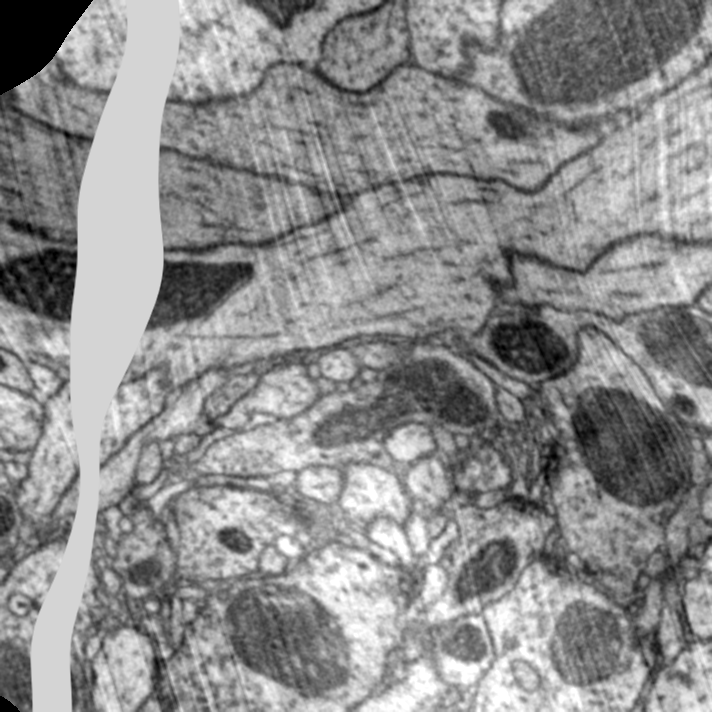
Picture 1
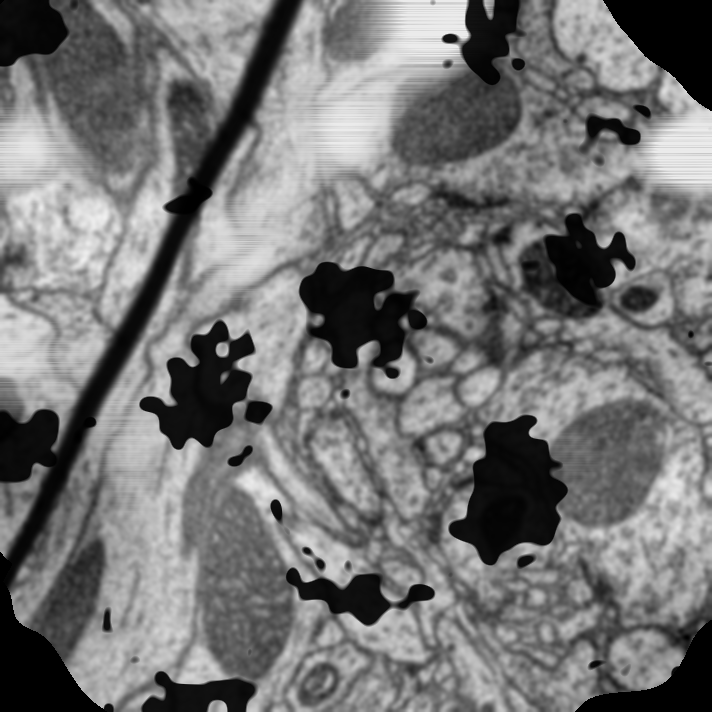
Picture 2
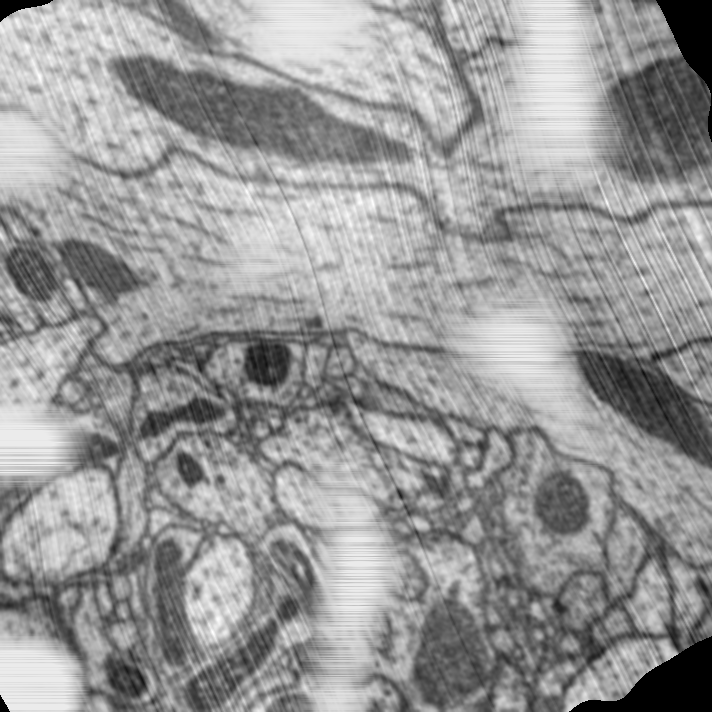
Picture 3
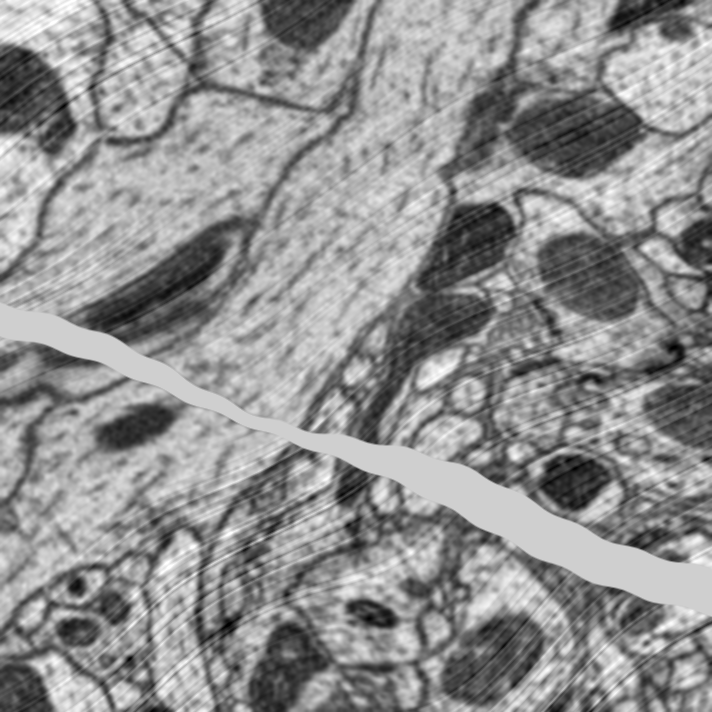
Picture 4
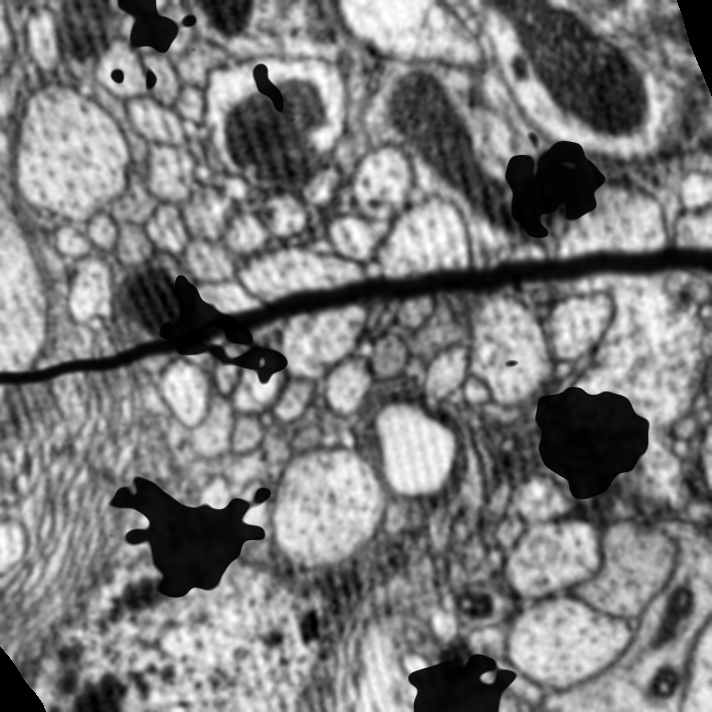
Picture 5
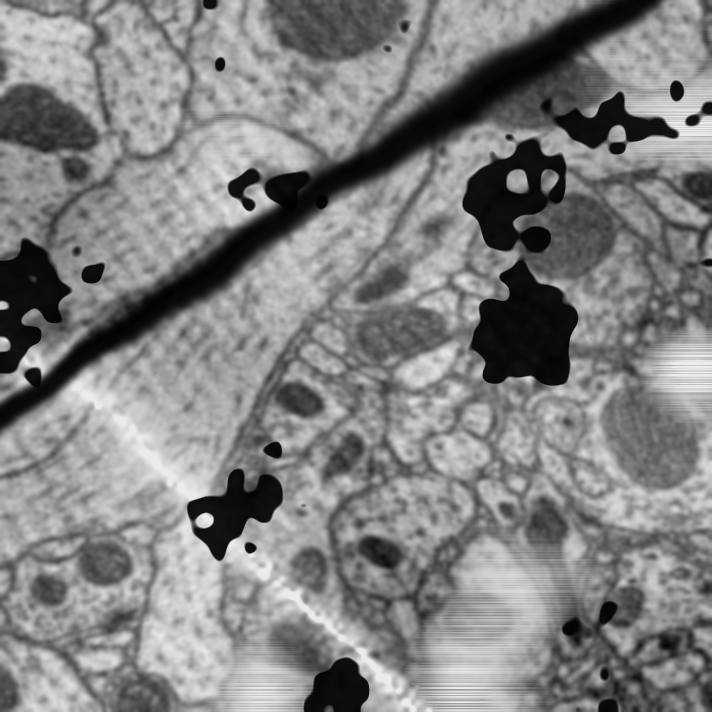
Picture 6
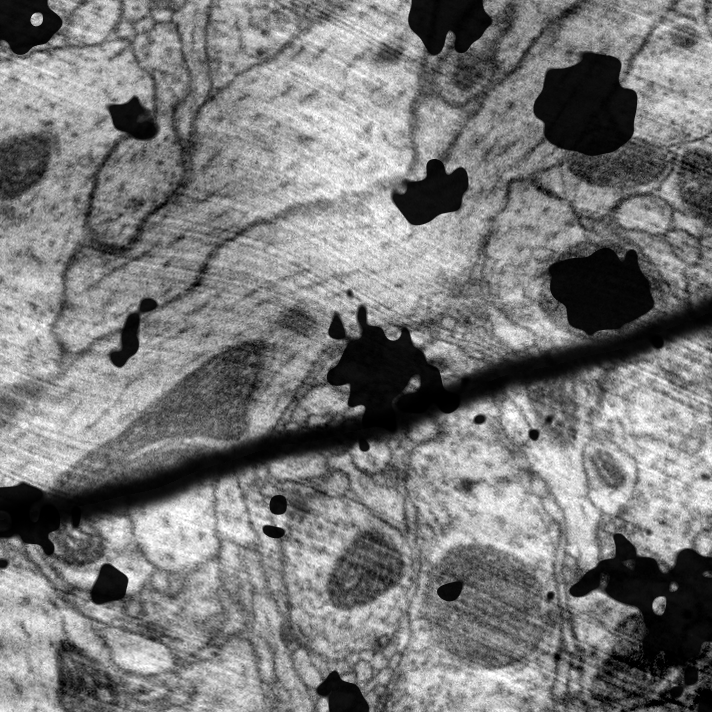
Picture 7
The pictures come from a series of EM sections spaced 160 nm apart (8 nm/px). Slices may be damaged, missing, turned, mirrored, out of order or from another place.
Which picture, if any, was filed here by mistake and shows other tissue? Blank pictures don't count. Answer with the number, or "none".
5

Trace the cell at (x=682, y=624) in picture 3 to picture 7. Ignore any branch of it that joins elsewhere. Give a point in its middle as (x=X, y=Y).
(x=705, y=188)

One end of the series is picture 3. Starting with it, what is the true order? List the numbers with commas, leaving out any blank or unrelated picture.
3, 6, 4, 1, 2, 7

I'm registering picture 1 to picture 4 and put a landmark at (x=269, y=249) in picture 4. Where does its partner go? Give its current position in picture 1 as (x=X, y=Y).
(x=342, y=216)

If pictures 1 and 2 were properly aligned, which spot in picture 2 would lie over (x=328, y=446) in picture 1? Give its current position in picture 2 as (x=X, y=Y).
(x=396, y=421)

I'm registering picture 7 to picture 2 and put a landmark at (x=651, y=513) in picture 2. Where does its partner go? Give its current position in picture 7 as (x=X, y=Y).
(x=482, y=680)

